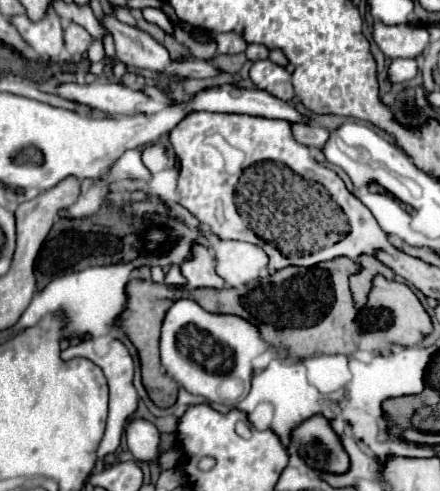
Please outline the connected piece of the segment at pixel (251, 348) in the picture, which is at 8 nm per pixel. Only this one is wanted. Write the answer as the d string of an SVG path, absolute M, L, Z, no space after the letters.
M178 299L166 311L160 333L160 363L164 371L188 393L234 407L250 391L252 359L270 345L258 335L258 327L238 315L214 315L192 299Z

